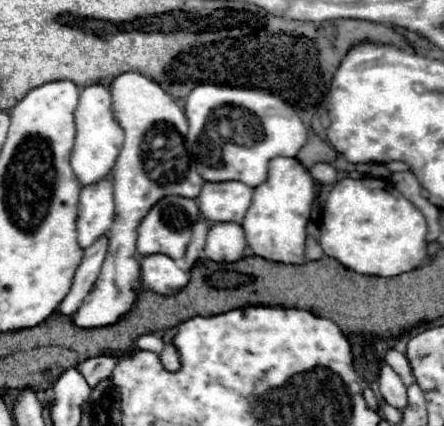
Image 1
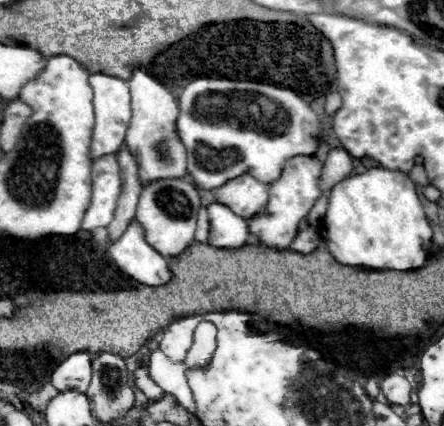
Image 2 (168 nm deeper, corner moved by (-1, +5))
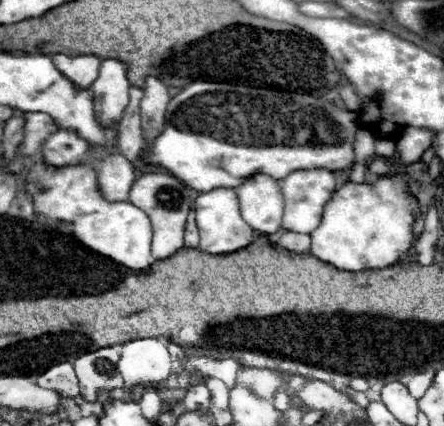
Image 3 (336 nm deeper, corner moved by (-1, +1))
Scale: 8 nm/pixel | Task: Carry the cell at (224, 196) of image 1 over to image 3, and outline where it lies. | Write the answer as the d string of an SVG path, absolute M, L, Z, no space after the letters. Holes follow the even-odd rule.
M257 174L235 188L243 220L257 232L273 234L281 228L283 194L279 182L267 174Z

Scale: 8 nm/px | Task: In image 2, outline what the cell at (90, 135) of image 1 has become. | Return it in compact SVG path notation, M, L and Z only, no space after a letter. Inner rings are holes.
M91 74L89 84L93 88L93 106L95 106L95 128L91 140L91 158L97 160L107 154L115 154L125 140L125 130L131 120L131 106L129 106L129 86L125 80L107 76L107 74Z

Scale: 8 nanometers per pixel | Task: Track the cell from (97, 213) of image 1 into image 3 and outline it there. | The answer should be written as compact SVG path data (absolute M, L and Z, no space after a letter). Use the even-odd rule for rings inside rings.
M113 152L109 154L99 168L99 188L101 194L107 200L127 200L129 198L129 190L133 186L133 182L137 180L137 172L133 162L129 162L123 154Z

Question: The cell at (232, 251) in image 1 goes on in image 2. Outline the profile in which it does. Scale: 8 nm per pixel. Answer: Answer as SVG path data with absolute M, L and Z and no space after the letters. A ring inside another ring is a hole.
M209 204L209 244L215 248L237 250L247 244L247 220L225 208L223 204Z

